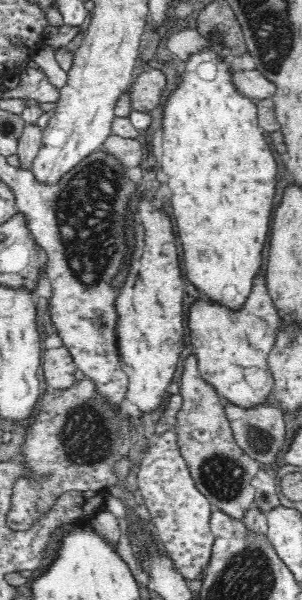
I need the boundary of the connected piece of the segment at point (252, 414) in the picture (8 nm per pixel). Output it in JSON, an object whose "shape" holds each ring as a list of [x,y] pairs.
{"shape":[[[223,400],[223,409],[228,417],[235,441],[242,447],[244,453],[248,454],[254,461],[262,464],[272,464],[276,462],[278,454],[282,452],[284,438],[286,438],[286,422],[284,422],[284,412],[270,404],[260,403],[253,408],[244,409],[234,403],[227,403]]]}

